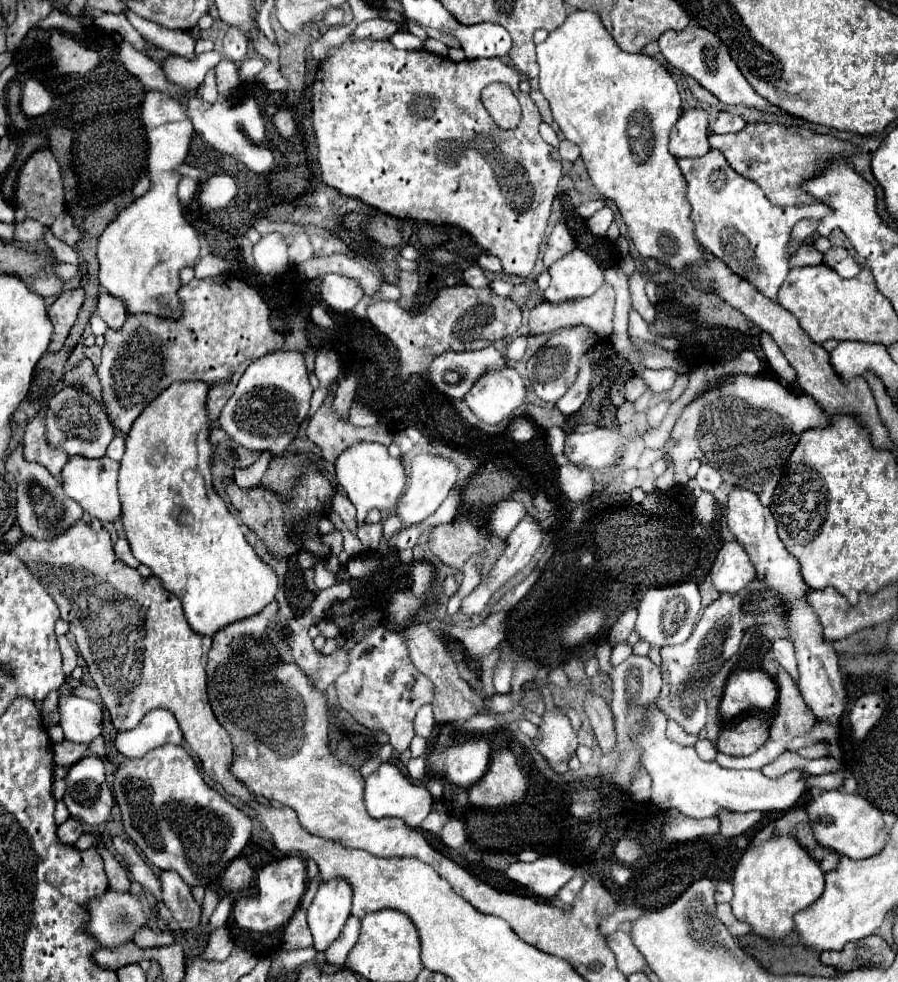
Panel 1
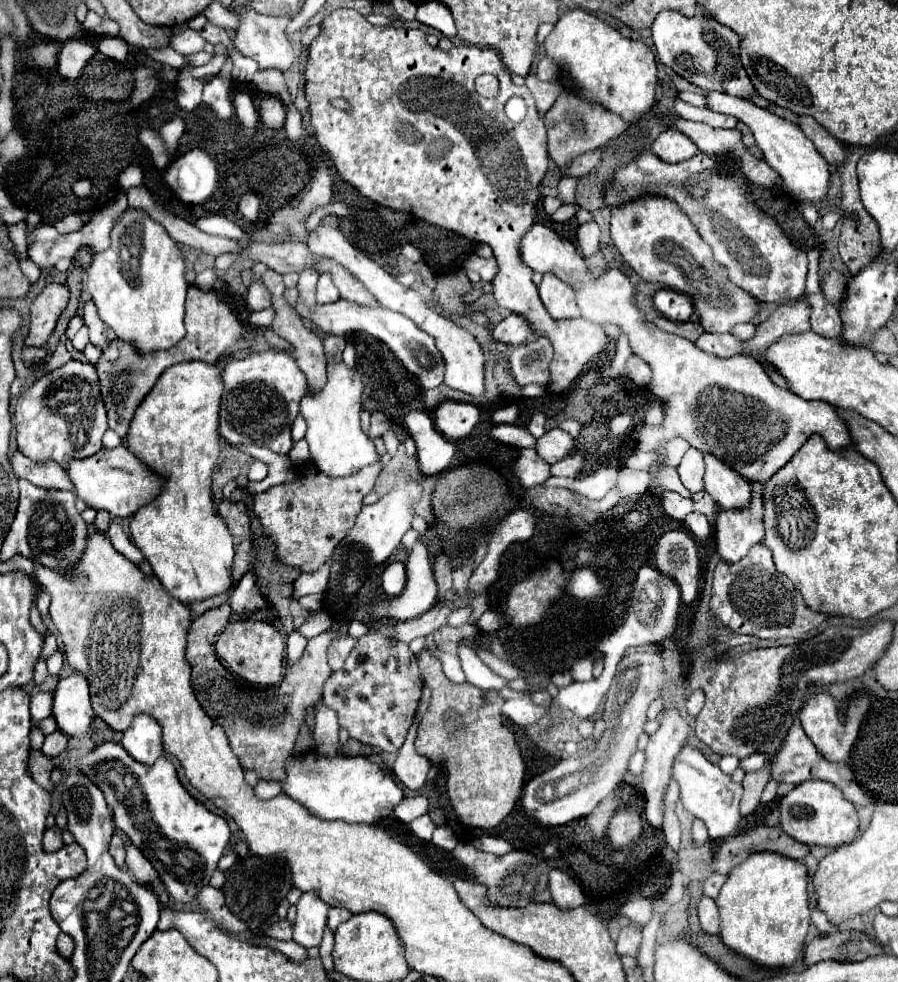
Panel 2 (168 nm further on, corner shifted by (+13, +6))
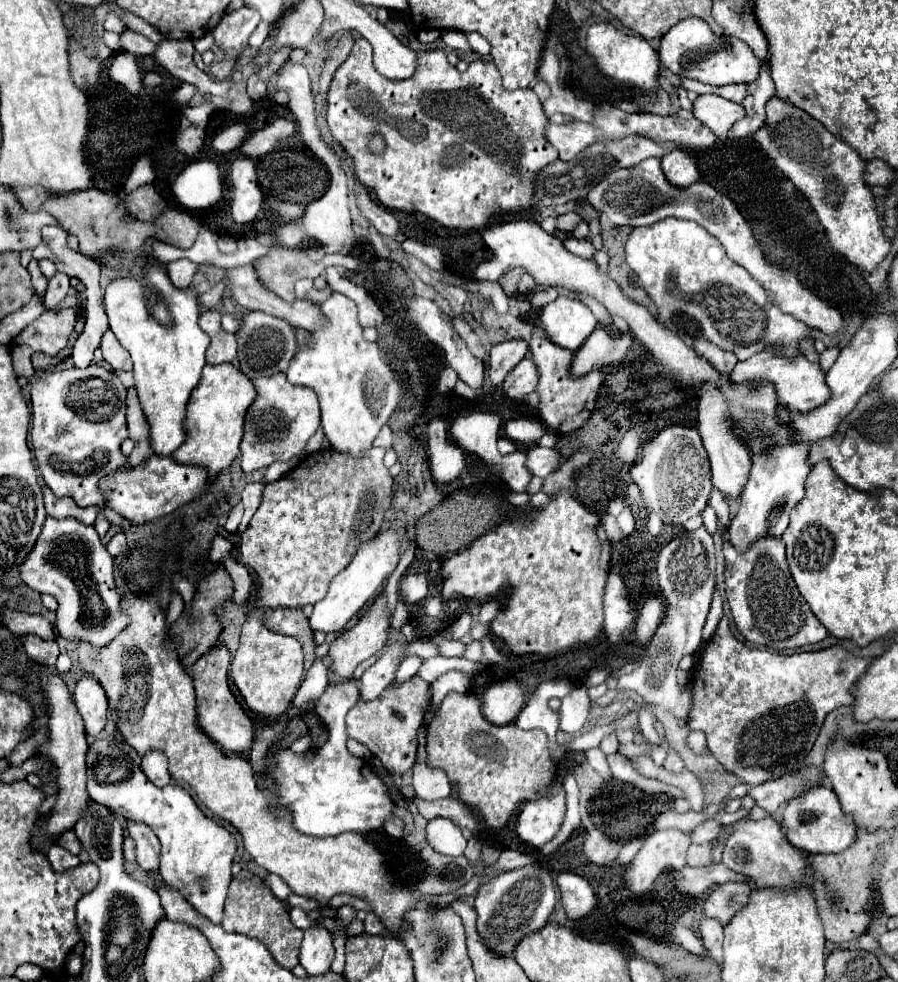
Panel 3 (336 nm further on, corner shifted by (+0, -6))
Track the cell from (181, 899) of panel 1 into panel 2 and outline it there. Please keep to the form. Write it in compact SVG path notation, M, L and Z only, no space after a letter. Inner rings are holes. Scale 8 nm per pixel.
M128 843L126 847L126 867L134 875L134 879L144 885L152 885L154 881L158 881L158 875L152 863L132 843Z

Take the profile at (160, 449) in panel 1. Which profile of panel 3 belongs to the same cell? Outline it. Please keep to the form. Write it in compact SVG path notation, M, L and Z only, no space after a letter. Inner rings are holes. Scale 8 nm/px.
M231 363L207 365L201 373L199 385L193 389L187 403L187 441L171 457L185 465L205 465L211 477L229 467L239 455L245 411L255 397L257 389L253 389L253 383L237 367Z

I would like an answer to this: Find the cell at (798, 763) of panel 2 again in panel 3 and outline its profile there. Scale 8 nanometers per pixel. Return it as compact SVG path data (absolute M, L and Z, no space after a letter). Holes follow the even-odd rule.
M813 767L807 769L799 769L793 771L781 779L775 781L767 781L763 785L751 787L747 791L747 795L755 801L755 805L759 805L761 809L765 809L769 815L773 815L777 811L779 805L783 805L785 801L793 799L795 795L799 795L801 791L819 785L819 775Z

